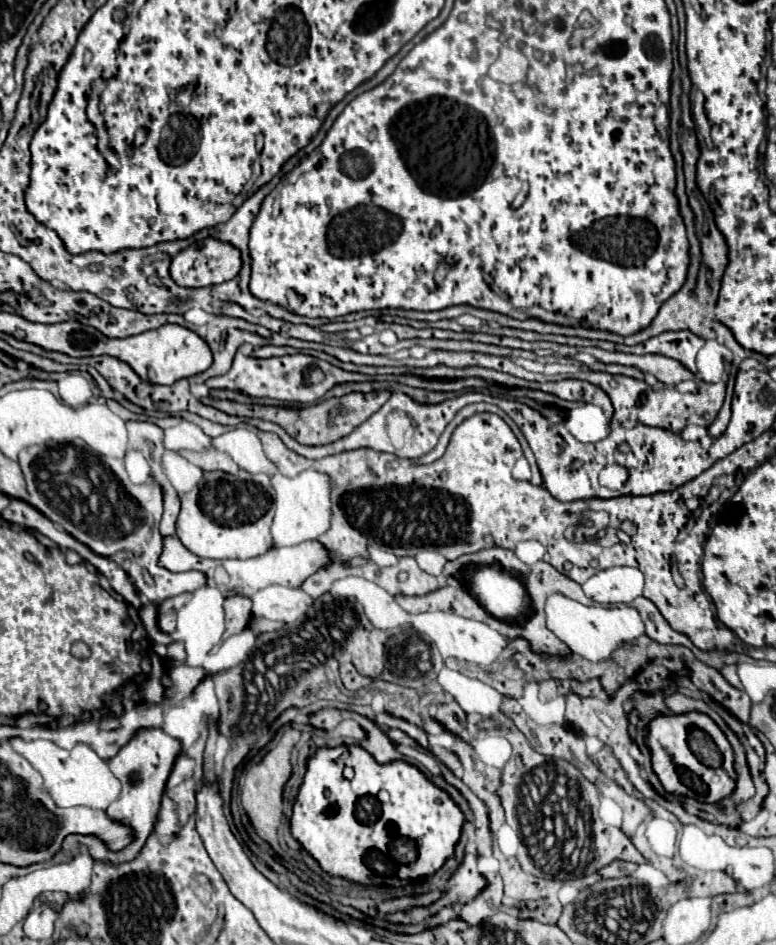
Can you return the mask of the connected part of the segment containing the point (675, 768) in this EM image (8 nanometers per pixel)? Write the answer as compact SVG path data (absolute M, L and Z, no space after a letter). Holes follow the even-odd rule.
M685 712L685 714L657 714L649 724L647 724L647 736L645 736L645 744L651 750L651 758L653 758L653 770L659 776L661 784L665 786L667 792L673 794L683 794L695 800L703 800L703 802L717 802L723 796L729 796L735 788L735 768L733 768L733 748L729 744L729 740L725 738L725 734L721 732L721 728L707 716L701 712ZM689 726L697 726L701 730L705 730L713 742L717 744L717 748L723 754L723 764L721 768L709 768L705 764L701 764L695 754L689 750L687 746L687 734L689 734Z

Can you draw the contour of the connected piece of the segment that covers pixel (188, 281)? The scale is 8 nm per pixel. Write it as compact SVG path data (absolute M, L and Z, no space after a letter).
M205 238L199 246L187 246L185 250L177 252L171 260L171 278L185 288L201 288L201 286L211 286L211 284L221 284L239 274L241 268L241 256L239 250L227 242L215 240L215 238Z

